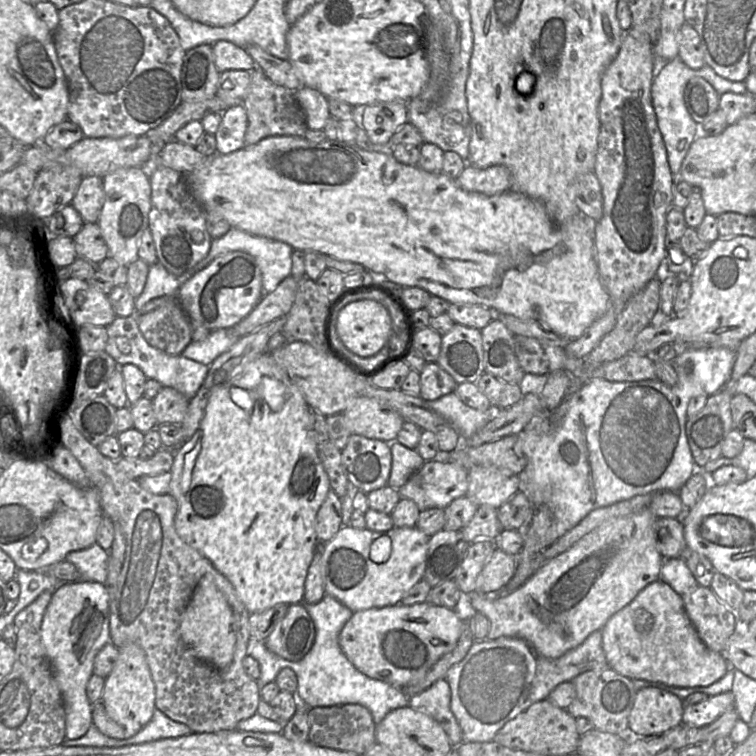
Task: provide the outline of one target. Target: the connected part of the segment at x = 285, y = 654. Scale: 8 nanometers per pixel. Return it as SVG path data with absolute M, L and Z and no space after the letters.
M291 604L264 643L276 655L296 662L310 650L315 634L314 623L304 606Z

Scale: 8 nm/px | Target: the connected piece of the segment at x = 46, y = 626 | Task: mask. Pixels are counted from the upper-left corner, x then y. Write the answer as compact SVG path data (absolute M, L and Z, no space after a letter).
M93 581L69 582L58 588L46 608L41 639L63 697L66 712L65 738L82 737L92 725L92 706L86 687L93 675L94 659L110 642L110 593L104 584Z

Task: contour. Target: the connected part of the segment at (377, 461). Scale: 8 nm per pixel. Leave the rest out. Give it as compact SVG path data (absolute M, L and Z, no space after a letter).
M351 434L342 450L342 462L352 489L365 494L388 485L392 467L391 443Z

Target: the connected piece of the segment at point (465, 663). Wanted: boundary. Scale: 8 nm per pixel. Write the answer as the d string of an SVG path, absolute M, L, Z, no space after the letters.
M601 630L591 633L581 645L556 659L537 654L520 638L475 641L466 656L446 674L451 691L450 709L461 727L463 742L484 744L492 741L508 721L532 704L547 699L561 683L570 682L584 672L606 668Z

